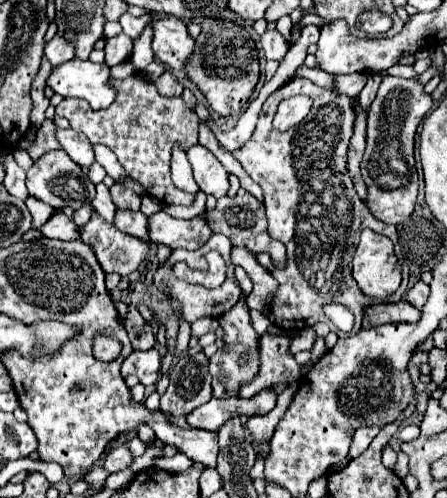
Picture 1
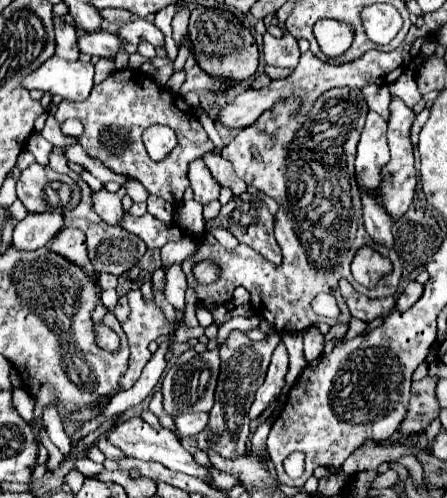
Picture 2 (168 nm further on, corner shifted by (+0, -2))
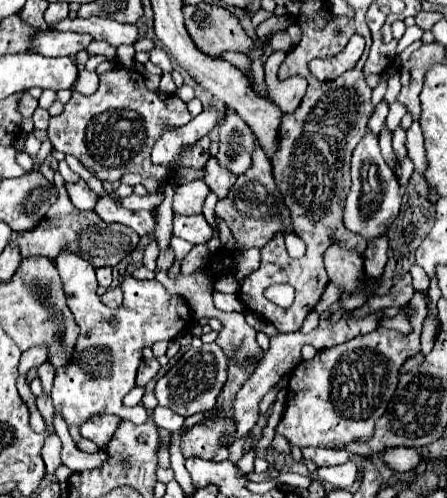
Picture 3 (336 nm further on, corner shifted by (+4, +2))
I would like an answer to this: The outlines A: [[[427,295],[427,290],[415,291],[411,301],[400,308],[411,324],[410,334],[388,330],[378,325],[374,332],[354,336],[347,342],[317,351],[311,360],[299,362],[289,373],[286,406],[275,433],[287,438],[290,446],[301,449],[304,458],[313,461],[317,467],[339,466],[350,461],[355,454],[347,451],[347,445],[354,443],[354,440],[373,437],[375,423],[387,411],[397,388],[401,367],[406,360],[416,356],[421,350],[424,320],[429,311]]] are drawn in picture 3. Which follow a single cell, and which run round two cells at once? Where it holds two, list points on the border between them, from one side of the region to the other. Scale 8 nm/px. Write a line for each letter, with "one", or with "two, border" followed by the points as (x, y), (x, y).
A: two, border (345, 448), (308, 445), (301, 449)

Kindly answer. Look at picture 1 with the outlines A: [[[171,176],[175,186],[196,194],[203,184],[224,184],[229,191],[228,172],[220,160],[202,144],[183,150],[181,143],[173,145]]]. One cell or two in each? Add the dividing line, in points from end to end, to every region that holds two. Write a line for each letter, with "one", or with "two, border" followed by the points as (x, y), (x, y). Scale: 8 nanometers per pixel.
A: two, border (186, 150), (185, 155), (190, 163), (192, 176), (199, 186)

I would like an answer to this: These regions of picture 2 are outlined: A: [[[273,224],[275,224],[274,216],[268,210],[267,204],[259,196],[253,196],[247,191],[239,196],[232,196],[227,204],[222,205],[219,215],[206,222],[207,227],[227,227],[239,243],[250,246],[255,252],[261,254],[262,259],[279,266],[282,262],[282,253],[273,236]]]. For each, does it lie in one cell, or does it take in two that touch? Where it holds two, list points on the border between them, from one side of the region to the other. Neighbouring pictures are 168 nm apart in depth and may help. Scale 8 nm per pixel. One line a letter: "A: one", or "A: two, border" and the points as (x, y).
A: one

